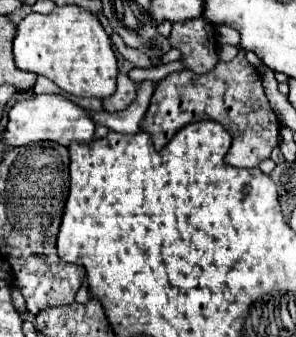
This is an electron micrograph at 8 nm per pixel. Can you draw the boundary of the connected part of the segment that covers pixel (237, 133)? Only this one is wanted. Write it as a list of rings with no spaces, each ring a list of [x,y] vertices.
[[[239,50],[239,54],[231,62],[219,62],[215,66],[215,70],[211,70],[209,74],[197,76],[191,70],[181,70],[181,72],[173,72],[167,78],[163,78],[155,88],[155,94],[151,98],[151,106],[149,106],[143,122],[141,122],[141,130],[147,132],[151,136],[151,140],[153,140],[153,146],[157,150],[161,150],[175,136],[175,132],[179,132],[183,126],[187,126],[191,122],[199,122],[199,120],[215,120],[227,132],[231,132],[231,136],[233,136],[233,156],[225,156],[225,162],[229,166],[255,168],[261,160],[269,158],[271,150],[277,146],[279,120],[277,120],[275,112],[269,106],[269,100],[267,100],[267,96],[263,92],[261,78],[259,78],[257,70],[245,60],[245,52],[243,50]]]

